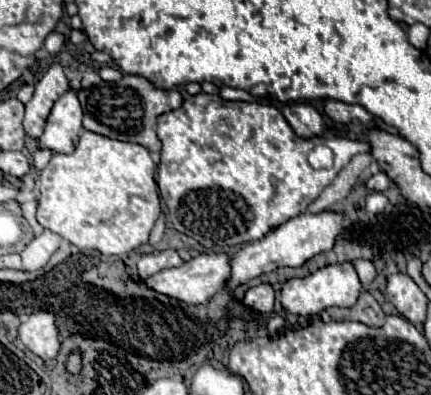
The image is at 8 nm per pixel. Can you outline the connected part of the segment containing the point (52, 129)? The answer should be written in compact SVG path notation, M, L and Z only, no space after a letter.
M70 88L64 96L60 96L46 120L46 128L42 138L38 140L44 148L52 152L70 154L78 144L78 132L82 128L82 108L78 102L78 94Z

